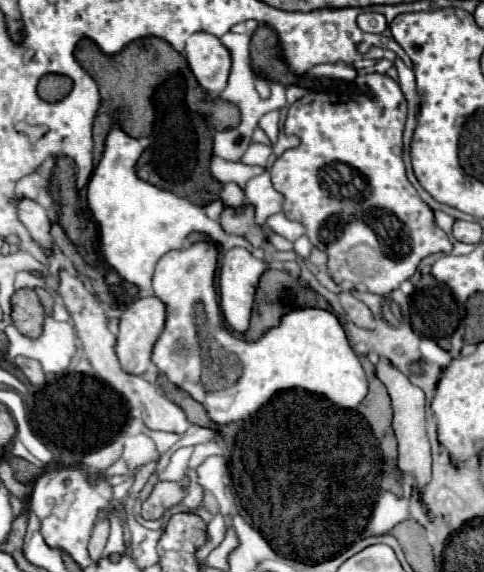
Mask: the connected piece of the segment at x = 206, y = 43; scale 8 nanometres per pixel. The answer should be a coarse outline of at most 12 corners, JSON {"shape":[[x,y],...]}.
{"shape":[[216,36],[186,40],[186,60],[198,84],[216,96],[226,88],[230,54]]}

